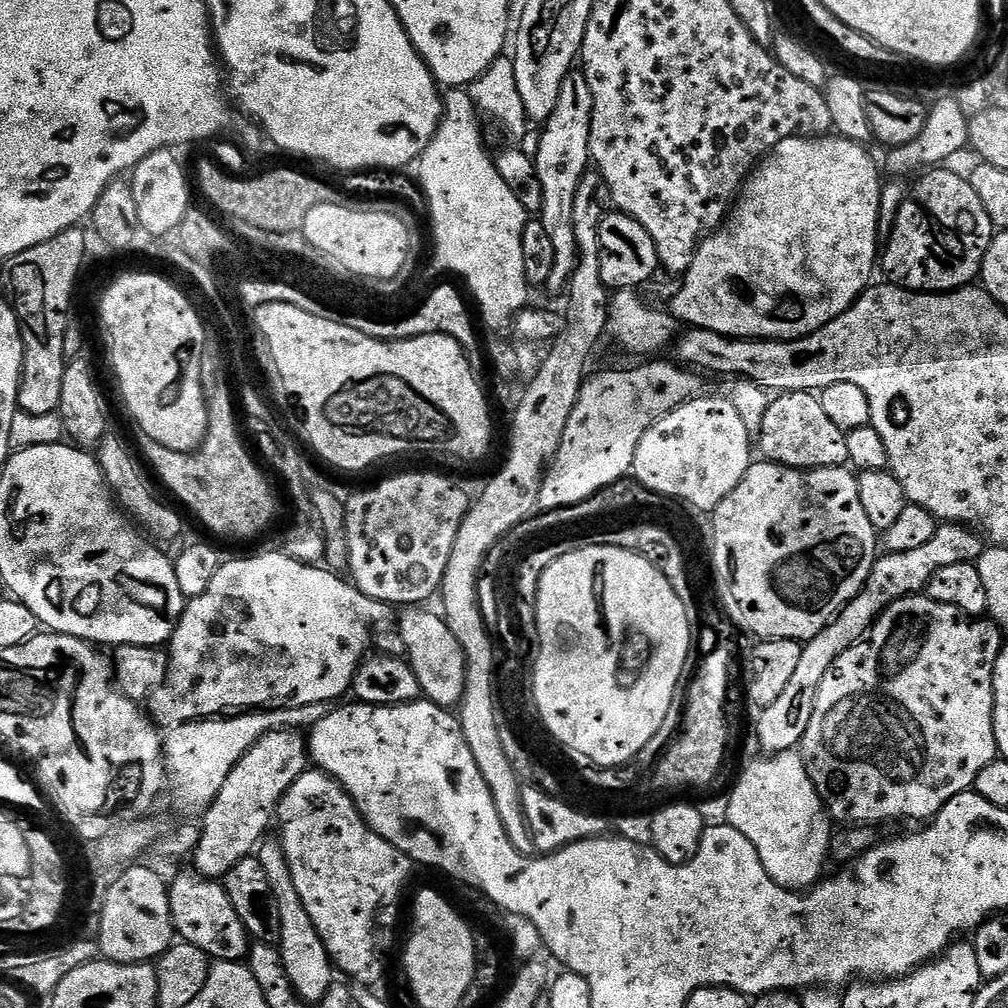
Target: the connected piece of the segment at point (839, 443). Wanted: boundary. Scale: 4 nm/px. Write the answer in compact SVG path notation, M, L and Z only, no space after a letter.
M785 392L773 399L766 418L762 418L758 452L767 463L801 470L842 468L848 464L846 433L822 411L819 395L810 392Z

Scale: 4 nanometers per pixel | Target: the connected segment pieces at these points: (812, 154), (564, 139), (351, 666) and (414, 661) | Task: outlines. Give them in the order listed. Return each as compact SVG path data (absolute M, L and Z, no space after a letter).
M839 134L826 136L791 136L778 146L774 146L771 152L752 169L751 176L744 181L743 188L738 193L738 199L733 203L725 221L716 229L709 232L696 253L692 255L692 265L682 277L684 285L680 293L672 300L670 311L681 325L694 328L714 330L723 336L733 338L751 338L754 340L796 340L799 336L809 336L814 330L826 326L838 314L842 314L866 289L873 283L872 271L878 268L878 245L882 237L879 232L879 198L882 187L880 172L872 161L869 149L862 144L856 144L852 140Z
M570 70L562 82L562 90L558 94L558 106L554 106L554 114L544 121L541 131L541 142L538 147L538 154L535 158L536 173L538 182L542 186L542 206L538 213L538 219L542 226L546 226L546 235L554 248L560 248L560 256L568 256L572 252L572 233L574 228L574 202L578 194L579 184L582 182L585 173L590 168L590 122L592 121L592 91L586 82L583 71Z
M284 550L282 552L264 552L261 556L248 556L245 560L225 559L220 565L218 574L214 574L214 578L211 579L210 586L206 586L203 594L193 596L185 603L184 613L176 622L176 631L173 632L170 641L168 675L164 678L163 687L156 689L150 700L150 703L152 702L151 719L160 726L165 726L164 724L175 726L193 720L216 718L229 710L268 710L273 706L297 708L298 706L339 701L341 699L339 696L344 691L347 693L351 689L356 670L373 643L373 629L377 625L383 625L389 619L387 616L394 612L393 605L367 597L356 588L354 583L349 582L343 576L344 581L340 576L343 575L337 574L327 567L304 564L302 561L295 560Z
M424 606L403 609L398 631L404 640L406 660L420 683L420 691L439 708L455 709L464 698L464 651L450 634L450 626L439 611L427 612Z

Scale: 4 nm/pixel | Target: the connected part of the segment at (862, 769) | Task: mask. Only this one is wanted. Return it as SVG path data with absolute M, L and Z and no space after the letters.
M921 594L894 602L877 618L863 640L850 646L850 650L843 652L832 663L830 670L826 670L826 678L822 678L818 686L818 694L814 698L814 714L810 714L810 726L806 726L806 734L800 739L798 751L804 760L806 774L810 774L810 782L814 782L829 817L837 825L877 826L876 824L884 824L887 820L927 822L940 813L950 798L969 791L975 785L978 774L982 774L990 762L997 760L992 667L1002 647L1000 639L1001 630L991 619L968 616L958 610L958 606L946 606L942 602L934 602L927 594Z

